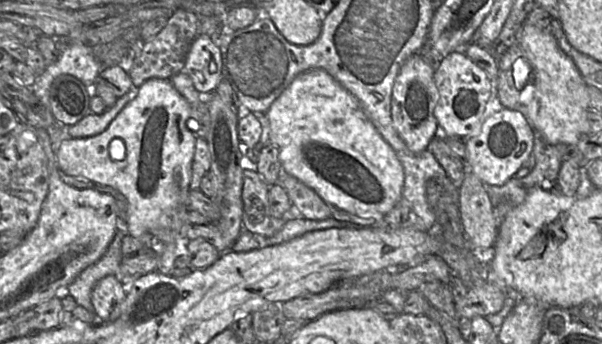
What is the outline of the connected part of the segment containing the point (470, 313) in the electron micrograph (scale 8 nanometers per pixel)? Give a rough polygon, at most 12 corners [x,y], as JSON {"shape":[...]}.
{"shape":[[487,281],[455,301],[461,320],[499,312],[505,296]]}

